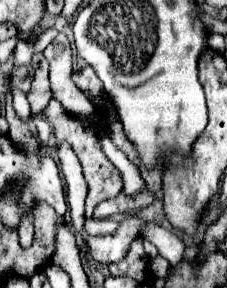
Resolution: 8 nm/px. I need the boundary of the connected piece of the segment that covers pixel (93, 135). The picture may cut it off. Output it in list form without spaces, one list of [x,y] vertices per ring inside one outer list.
[[[55,98],[49,100],[49,104],[47,104],[45,110],[43,110],[43,116],[45,116],[45,120],[49,120],[49,124],[53,126],[53,134],[55,134],[57,148],[59,148],[63,142],[67,142],[67,144],[73,148],[73,152],[77,154],[77,158],[79,158],[79,162],[81,162],[81,166],[83,166],[83,176],[85,176],[85,180],[87,180],[87,184],[89,184],[89,194],[87,194],[87,202],[85,202],[85,218],[91,218],[91,216],[93,216],[93,210],[95,210],[95,206],[97,206],[99,202],[109,200],[109,198],[113,198],[113,196],[117,196],[117,194],[121,192],[121,186],[123,186],[121,174],[119,174],[119,170],[107,160],[107,156],[103,154],[103,148],[101,148],[97,130],[95,130],[87,120],[83,120],[81,116],[75,116],[73,112],[65,110]]]

